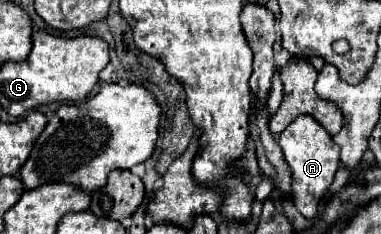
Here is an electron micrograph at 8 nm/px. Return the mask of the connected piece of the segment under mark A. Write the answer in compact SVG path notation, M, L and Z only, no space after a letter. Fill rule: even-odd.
M299 116L295 118L279 136L279 146L283 150L283 158L291 168L291 188L293 188L293 202L295 208L305 216L313 218L317 214L317 206L327 194L333 176L339 168L339 148L333 144L329 132L313 118L313 116Z

